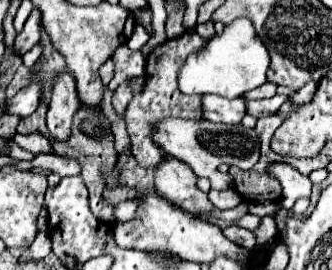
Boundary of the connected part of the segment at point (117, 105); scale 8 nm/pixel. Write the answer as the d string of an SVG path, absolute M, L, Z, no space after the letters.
M126 79L126 81L114 91L114 95L112 95L112 105L114 105L114 111L116 111L120 117L124 117L126 107L128 107L132 95L134 95L134 93L132 93L132 87L130 87L130 79Z

